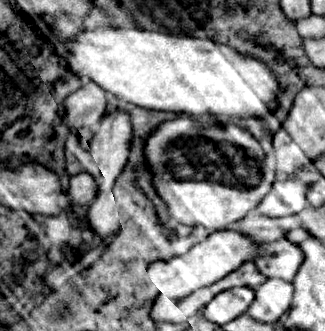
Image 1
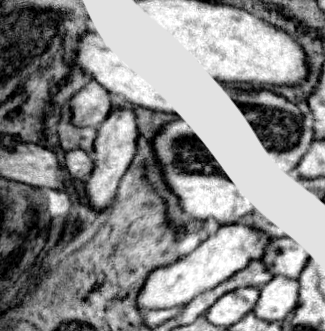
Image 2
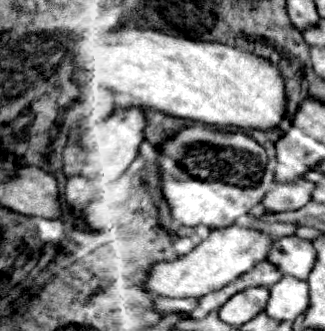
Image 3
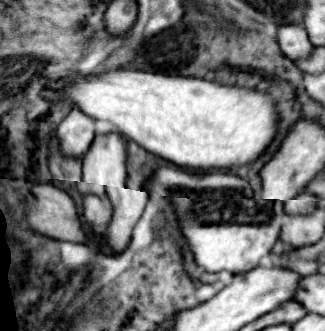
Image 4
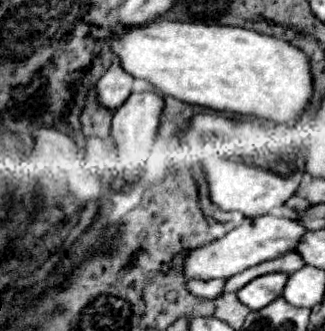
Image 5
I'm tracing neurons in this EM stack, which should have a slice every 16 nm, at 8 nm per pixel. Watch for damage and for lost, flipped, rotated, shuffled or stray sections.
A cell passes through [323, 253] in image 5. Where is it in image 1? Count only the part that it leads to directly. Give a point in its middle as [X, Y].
[276, 260]

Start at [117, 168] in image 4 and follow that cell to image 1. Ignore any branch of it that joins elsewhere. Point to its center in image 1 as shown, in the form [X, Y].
[110, 150]

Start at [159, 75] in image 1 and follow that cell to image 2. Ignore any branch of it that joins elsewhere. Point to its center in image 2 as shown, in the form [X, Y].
[222, 44]

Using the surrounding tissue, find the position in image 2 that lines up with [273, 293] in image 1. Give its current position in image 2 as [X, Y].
[279, 291]

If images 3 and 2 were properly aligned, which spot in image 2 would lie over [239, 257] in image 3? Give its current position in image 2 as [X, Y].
[238, 255]

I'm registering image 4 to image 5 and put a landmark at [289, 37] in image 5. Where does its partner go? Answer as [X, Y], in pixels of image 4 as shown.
[255, 82]

